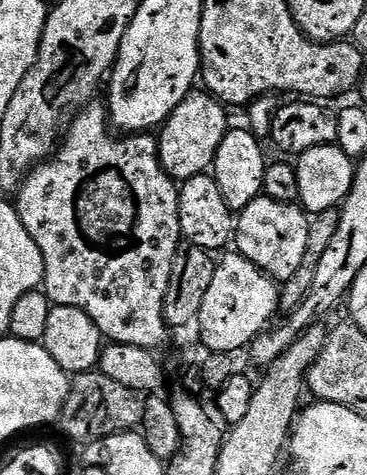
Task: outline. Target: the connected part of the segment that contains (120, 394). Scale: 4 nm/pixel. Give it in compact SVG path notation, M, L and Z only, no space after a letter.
M99 372L75 374L70 379L70 391L58 413L56 426L62 429L62 434L74 444L87 444L98 441L113 434L129 431L139 421L140 402L136 394L106 375Z

